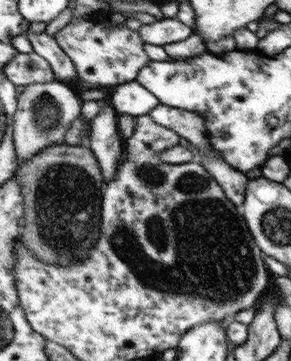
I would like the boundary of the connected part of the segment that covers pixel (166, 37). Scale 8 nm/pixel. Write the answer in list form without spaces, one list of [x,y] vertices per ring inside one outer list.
[[[163,18],[150,24],[143,24],[138,32],[145,44],[165,46],[187,39],[193,30],[177,18]]]

